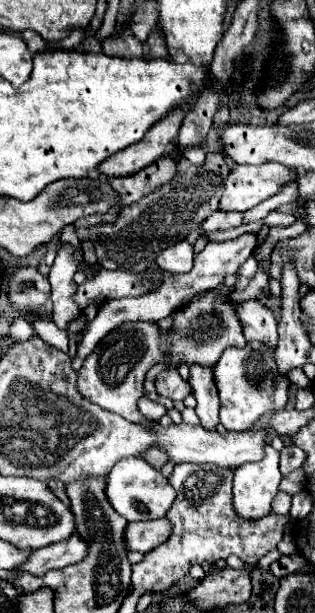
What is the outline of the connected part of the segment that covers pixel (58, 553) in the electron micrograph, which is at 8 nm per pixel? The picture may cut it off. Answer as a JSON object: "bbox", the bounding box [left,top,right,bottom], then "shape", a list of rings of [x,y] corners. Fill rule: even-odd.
{"bbox":[16,534,88,576],"shape":[[[72,534],[70,540],[64,540],[62,544],[50,544],[48,548],[32,550],[28,560],[20,566],[16,566],[16,572],[30,572],[32,576],[44,576],[48,570],[62,570],[70,564],[76,564],[84,560],[88,554],[88,544],[78,538],[78,534]]]}

